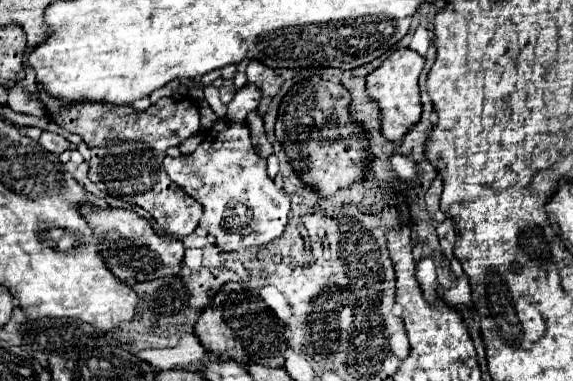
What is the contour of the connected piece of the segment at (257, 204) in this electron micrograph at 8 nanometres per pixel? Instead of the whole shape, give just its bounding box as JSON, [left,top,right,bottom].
[163,120,291,252]

